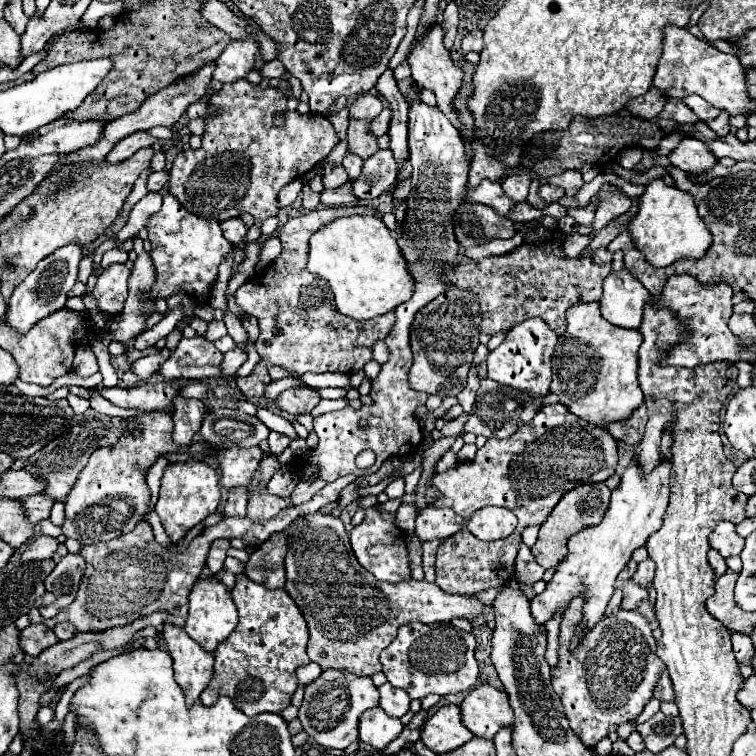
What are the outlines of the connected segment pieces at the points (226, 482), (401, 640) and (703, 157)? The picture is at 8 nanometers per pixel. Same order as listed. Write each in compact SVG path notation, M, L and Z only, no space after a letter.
M258 446L248 448L248 450L240 450L240 448L216 450L214 458L216 458L218 470L220 470L220 484L226 490L244 488L248 494L258 490L252 484L254 472L258 470L258 466L264 458L264 452Z
M404 624L394 642L382 650L380 662L388 682L402 688L410 698L424 698L428 694L454 694L468 690L478 680L478 662L474 658L476 638L452 624Z
M682 138L680 144L668 154L668 160L672 166L684 170L684 172L704 172L716 164L714 154L708 150L708 146L696 138Z

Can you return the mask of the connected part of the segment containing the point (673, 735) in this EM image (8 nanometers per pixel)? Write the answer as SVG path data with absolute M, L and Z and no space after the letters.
M656 712L648 722L640 724L636 730L642 734L646 748L656 754L672 746L674 740L682 734L682 718Z

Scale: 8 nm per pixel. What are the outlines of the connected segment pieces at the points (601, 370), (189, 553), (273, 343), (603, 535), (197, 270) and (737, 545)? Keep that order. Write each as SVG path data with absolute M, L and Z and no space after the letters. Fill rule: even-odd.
M598 302L570 306L566 310L566 322L566 332L552 358L554 378L550 390L570 412L586 422L606 428L614 420L626 420L644 402L638 386L640 330L626 330L610 324L602 318Z
M353 475L338 478L336 482L326 484L310 502L306 502L302 506L290 506L290 508L282 510L276 518L268 520L266 524L254 524L248 518L222 518L216 526L210 526L204 532L200 532L182 552L170 552L170 550L162 548L154 540L152 526L146 520L142 520L132 532L128 532L120 538L114 538L110 542L90 544L80 550L80 554L86 558L86 572L82 578L84 582L80 582L78 596L68 608L62 608L54 618L44 618L40 614L40 608L54 602L54 596L50 596L50 592L46 592L40 600L40 606L36 606L28 612L28 618L32 624L42 622L48 628L54 628L60 622L70 622L72 626L76 626L76 632L92 632L92 630L98 632L98 630L106 630L112 626L124 626L140 616L152 614L162 608L176 614L176 616L186 616L188 614L188 594L190 594L194 582L200 578L206 564L210 544L216 538L240 538L244 542L244 546L254 548L254 546L262 544L270 534L276 532L276 524L290 524L298 514L318 512L322 506L338 500L340 490L354 481Z
M356 204L356 206L344 206L344 208L320 208L312 212L302 212L298 218L290 218L284 226L278 228L278 238L282 240L282 252L280 256L264 270L264 282L246 282L236 290L236 304L246 316L254 316L260 326L260 336L256 340L256 352L260 354L260 362L252 370L250 376L246 378L236 378L236 386L240 392L248 398L264 398L266 386L272 382L270 378L270 368L280 366L292 374L306 374L306 372L342 372L342 374L352 374L362 370L362 366L372 358L372 344L376 340L384 340L386 334L390 332L394 324L394 314L388 312L386 316L380 316L380 328L376 326L374 320L350 320L348 316L340 314L338 308L334 308L334 296L330 292L330 286L326 280L310 274L306 270L306 258L308 258L308 238L312 232L316 232L320 226L328 224L334 218L340 216L352 216L352 214L376 214L372 208ZM274 328L280 332L274 334Z
M670 428L662 432L662 444L660 444L660 464L646 472L634 458L632 464L626 468L622 474L620 486L612 490L610 506L604 514L604 518L598 524L582 528L582 532L574 534L568 542L570 554L562 560L562 564L556 568L554 578L548 582L546 590L538 594L530 606L532 606L532 616L538 624L546 624L558 610L562 612L568 602L586 592L586 606L584 606L584 620L578 628L578 636L586 630L592 628L606 612L606 606L612 598L616 576L622 572L626 562L630 560L632 552L640 546L646 544L648 536L662 526L662 516L668 506L668 476L670 476L670 446L672 446L672 436Z
M166 194L164 196L164 204L162 208L152 214L146 222L146 230L148 230L148 240L152 244L152 250L150 250L150 256L152 256L152 262L156 266L156 284L152 286L148 298L150 300L156 300L158 296L160 298L168 298L170 294L182 290L194 298L208 298L210 292L212 292L212 284L216 282L216 276L218 276L218 264L222 260L222 256L226 252L230 252L234 246L222 236L222 230L220 230L220 222L218 220L206 220L206 218L200 218L192 212L188 212L172 194Z
M722 520L716 530L710 534L710 544L716 548L724 558L738 556L744 548L744 538L736 534L736 524Z

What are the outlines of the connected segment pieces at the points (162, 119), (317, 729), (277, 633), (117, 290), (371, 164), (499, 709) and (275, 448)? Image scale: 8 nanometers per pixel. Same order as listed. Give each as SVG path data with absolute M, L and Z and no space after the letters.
M206 64L206 66L202 66L200 70L196 70L194 74L188 74L188 76L184 76L184 78L180 78L178 82L174 82L174 84L162 88L160 92L148 96L148 98L144 100L144 104L140 106L140 110L136 110L136 112L132 112L132 114L126 114L126 116L122 116L122 118L112 120L112 122L106 126L106 130L104 130L104 134L102 134L102 140L100 140L98 144L86 146L86 148L82 148L82 150L78 150L78 152L74 152L74 154L64 156L64 162L70 164L70 162L104 160L106 154L112 150L112 146L114 146L120 138L128 136L128 134L134 134L134 132L140 132L140 130L150 130L150 128L154 128L154 126L172 128L172 126L180 120L180 116L186 112L188 104L198 102L200 98L204 98L204 90L206 90L208 82L212 80L212 72L214 72L214 64Z
M326 670L322 672L316 680L308 682L304 688L304 700L298 710L298 718L302 722L302 728L308 732L308 736L328 748L338 748L344 750L352 742L358 742L358 718L364 710L378 706L378 688L374 686L370 676L354 676L350 672L336 672L336 670Z
M244 574L238 576L236 586L232 588L232 598L236 602L240 622L236 630L218 644L214 652L214 674L200 700L204 706L212 706L218 696L226 694L246 716L262 712L280 714L290 706L292 694L296 692L296 668L310 662L306 656L308 624L286 590L268 590L254 580L250 582Z
M112 264L98 276L92 296L96 298L100 312L112 318L122 312L128 296L128 278L130 270L124 264Z
M390 148L380 150L364 162L360 178L352 180L354 194L360 200L378 198L388 186L396 182L396 174L398 174L398 164L394 160L394 154L390 152Z
M480 684L460 704L464 726L480 738L494 738L500 726L512 726L514 712L504 690Z
M270 432L270 438L268 438L268 444L270 444L270 454L274 454L274 456L278 456L284 448L288 448L288 444L290 444L290 438L288 436L284 436L284 434L280 434L280 432Z

